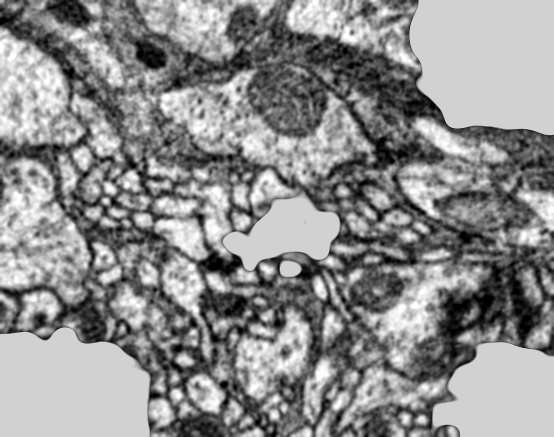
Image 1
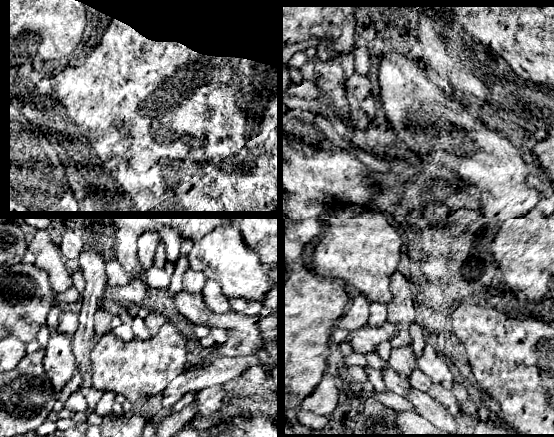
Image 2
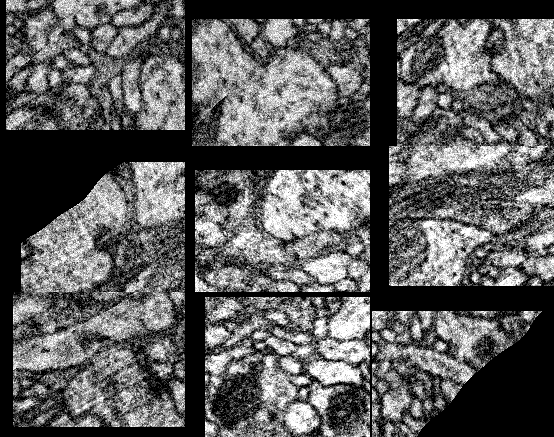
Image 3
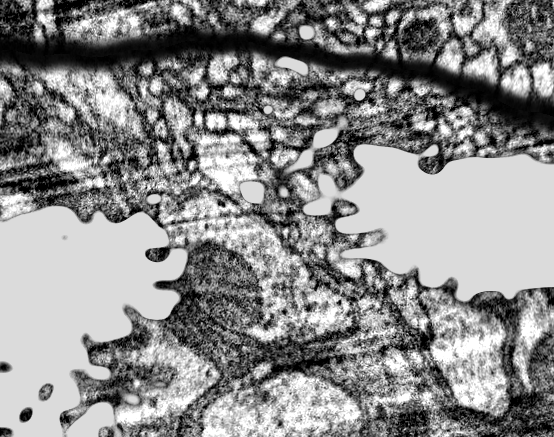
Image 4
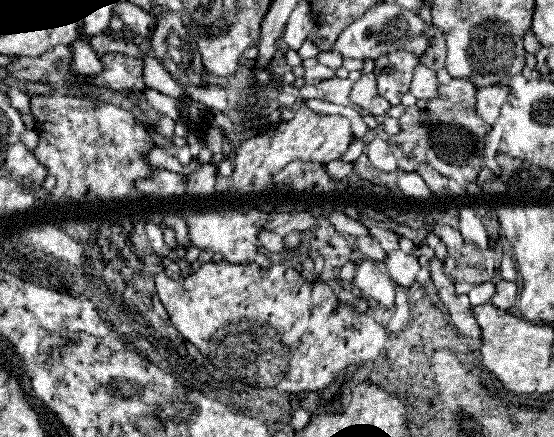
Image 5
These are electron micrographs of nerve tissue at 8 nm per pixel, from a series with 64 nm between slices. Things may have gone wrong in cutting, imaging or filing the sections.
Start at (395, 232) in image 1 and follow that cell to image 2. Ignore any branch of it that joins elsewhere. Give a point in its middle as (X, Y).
(358, 118)

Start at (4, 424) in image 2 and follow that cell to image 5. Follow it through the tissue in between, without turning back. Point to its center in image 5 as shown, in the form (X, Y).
(394, 69)

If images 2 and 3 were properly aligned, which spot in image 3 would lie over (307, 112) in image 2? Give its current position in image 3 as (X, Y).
(407, 54)

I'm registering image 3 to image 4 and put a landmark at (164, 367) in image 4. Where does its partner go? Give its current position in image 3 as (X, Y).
(176, 187)

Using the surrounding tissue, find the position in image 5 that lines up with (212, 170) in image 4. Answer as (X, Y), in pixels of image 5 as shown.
(214, 239)

